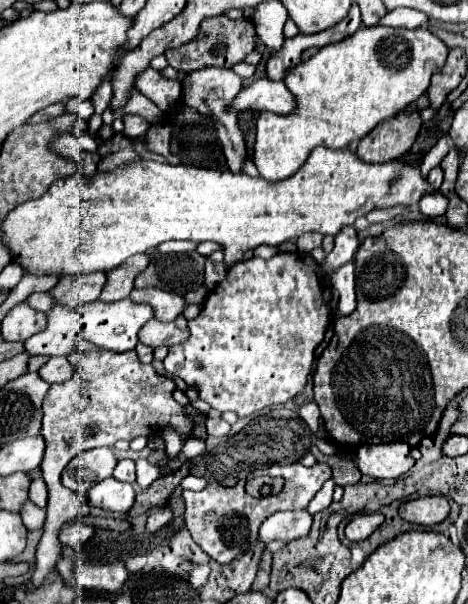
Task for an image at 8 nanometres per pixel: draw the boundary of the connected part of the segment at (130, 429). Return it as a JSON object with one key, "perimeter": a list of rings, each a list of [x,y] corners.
{"perimeter":[[[78,342],[68,360],[74,364],[74,378],[62,384],[52,384],[42,406],[42,438],[46,442],[46,454],[40,470],[50,498],[46,508],[48,518],[44,524],[44,534],[36,550],[32,588],[40,588],[56,570],[56,564],[62,556],[58,534],[64,524],[76,520],[82,514],[82,506],[86,504],[84,496],[68,490],[60,480],[62,470],[74,456],[92,448],[114,446],[116,440],[132,440],[136,436],[150,438],[152,434],[160,434],[164,428],[176,430],[182,440],[190,438],[194,432],[194,420],[172,398],[172,392],[176,390],[174,380],[158,376],[152,364],[142,364],[136,350],[118,354],[100,350],[90,342]]]}

